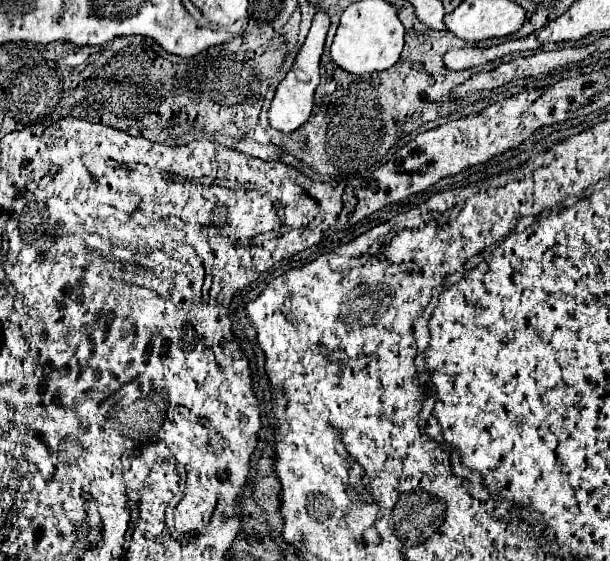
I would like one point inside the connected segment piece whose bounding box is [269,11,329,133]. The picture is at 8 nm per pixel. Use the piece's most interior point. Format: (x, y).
(291, 106)

